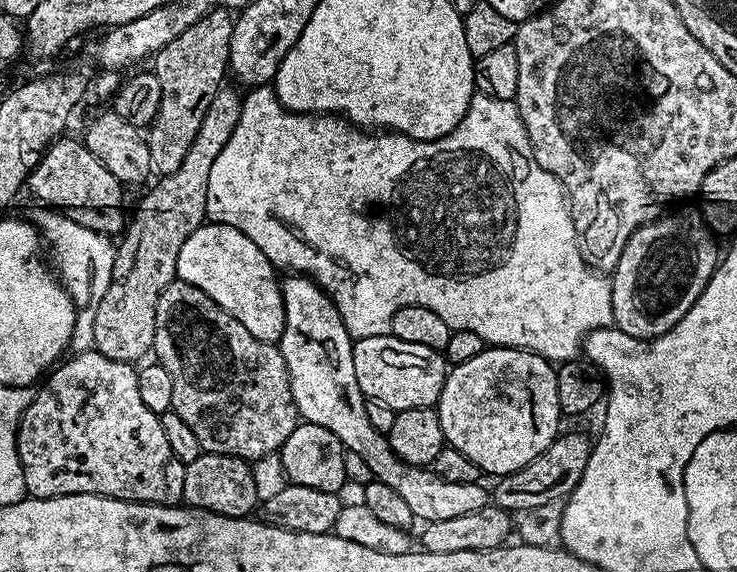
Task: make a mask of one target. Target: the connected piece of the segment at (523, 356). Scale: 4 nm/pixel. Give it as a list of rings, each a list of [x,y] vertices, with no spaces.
[[[495,346],[485,347],[482,354],[478,354],[474,358],[470,358],[470,362],[462,362],[455,365],[449,371],[444,389],[440,395],[438,405],[440,413],[440,421],[442,422],[442,430],[444,431],[445,441],[451,447],[456,448],[462,454],[466,454],[466,458],[470,458],[470,462],[474,462],[480,467],[481,473],[492,475],[492,478],[504,477],[514,472],[522,471],[528,464],[534,462],[539,456],[547,450],[548,447],[558,437],[561,431],[560,420],[562,421],[562,413],[560,411],[560,403],[558,402],[558,382],[556,381],[556,368],[547,360],[543,360],[538,354],[533,352],[523,352],[521,348],[498,348]]]

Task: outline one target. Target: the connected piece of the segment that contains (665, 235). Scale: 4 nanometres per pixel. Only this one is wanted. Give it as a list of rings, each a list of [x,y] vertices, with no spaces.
[[[699,207],[677,212],[636,228],[610,273],[612,324],[639,340],[666,334],[688,313],[718,267],[716,240]]]

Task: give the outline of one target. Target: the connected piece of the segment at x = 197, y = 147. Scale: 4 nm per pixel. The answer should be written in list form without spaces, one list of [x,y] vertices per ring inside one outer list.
[[[221,86],[214,94],[214,102],[210,102],[210,110],[206,110],[206,118],[202,118],[202,126],[198,126],[198,134],[194,134],[194,142],[190,142],[182,166],[169,176],[157,179],[157,184],[141,198],[140,209],[133,216],[131,213],[122,233],[124,241],[115,245],[110,286],[106,286],[102,302],[98,302],[92,339],[95,351],[106,354],[106,358],[137,362],[143,361],[143,356],[153,351],[158,298],[162,290],[177,279],[176,267],[182,242],[205,223],[210,170],[214,158],[222,154],[222,146],[226,146],[238,124],[242,96],[228,87]]]

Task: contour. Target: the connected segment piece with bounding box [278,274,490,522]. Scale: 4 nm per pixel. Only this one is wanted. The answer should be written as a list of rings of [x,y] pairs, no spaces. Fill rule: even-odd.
[[[303,274],[289,277],[282,284],[286,322],[278,347],[286,362],[292,402],[299,419],[314,426],[326,426],[326,430],[339,438],[347,451],[362,458],[377,481],[398,492],[417,521],[458,518],[458,514],[474,514],[474,510],[489,507],[490,492],[487,487],[483,488],[483,483],[446,482],[437,472],[413,468],[399,460],[387,435],[374,430],[374,426],[370,426],[370,418],[366,418],[366,397],[360,391],[358,378],[354,378],[354,337],[346,330],[335,302],[324,293],[315,279]]]

